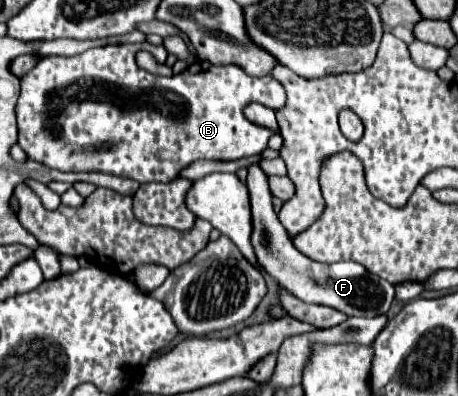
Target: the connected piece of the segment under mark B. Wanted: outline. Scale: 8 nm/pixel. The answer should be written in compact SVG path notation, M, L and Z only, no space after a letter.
M150 42L142 44L110 44L86 50L84 54L62 58L46 56L36 68L22 76L22 92L16 106L18 144L30 160L42 162L62 172L104 172L142 182L170 182L196 160L238 160L262 154L268 140L276 134L270 128L256 126L244 116L244 108L252 102L264 104L278 112L286 104L286 90L272 76L254 78L234 64L218 66L208 60L190 64L182 74L160 78L136 64L136 54L148 50L158 62L164 62L166 48Z

